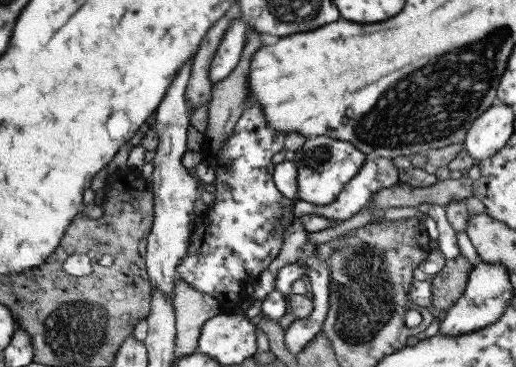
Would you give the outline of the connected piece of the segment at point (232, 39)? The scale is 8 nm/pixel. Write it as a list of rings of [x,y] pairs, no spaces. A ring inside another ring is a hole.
[[[235,19],[233,25],[229,25],[229,31],[223,34],[209,67],[209,77],[213,84],[225,79],[237,68],[245,48],[247,29],[244,20]]]

